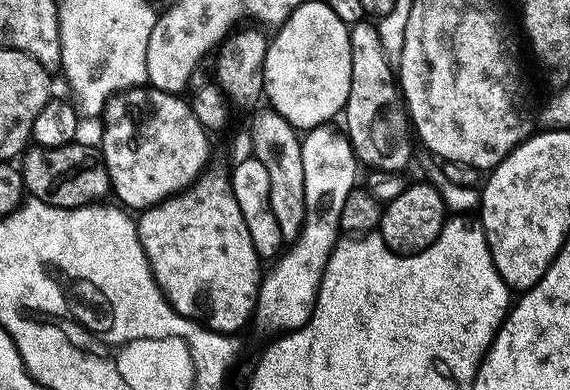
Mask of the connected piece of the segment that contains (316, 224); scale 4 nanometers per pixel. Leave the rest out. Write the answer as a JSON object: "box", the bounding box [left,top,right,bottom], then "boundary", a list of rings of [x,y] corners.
{"box":[254,126,358,333],"boundary":[[[339,126],[313,127],[301,138],[300,144],[302,177],[306,181],[306,217],[298,238],[291,240],[287,250],[269,266],[273,266],[269,271],[267,268],[256,298],[254,323],[264,331],[276,331],[272,333],[294,331],[312,316],[326,261],[342,235],[342,205],[346,205],[346,197],[357,186],[358,160],[347,134]]]}

